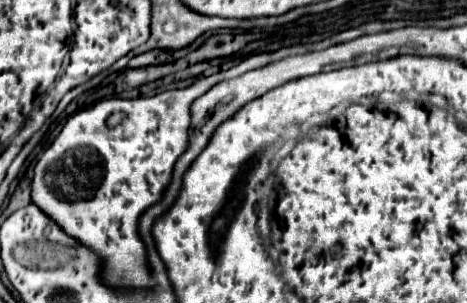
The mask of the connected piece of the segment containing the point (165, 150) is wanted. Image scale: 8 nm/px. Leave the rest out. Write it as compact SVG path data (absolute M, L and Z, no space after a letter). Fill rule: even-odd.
M370 20L370 22L364 22L364 24L356 26L356 28L344 30L340 34L334 34L334 36L324 38L318 42L296 44L296 46L280 48L276 52L262 52L262 54L248 56L238 66L234 66L234 68L230 68L226 72L218 72L218 74L200 78L200 80L196 80L188 88L166 90L162 94L156 94L156 96L152 97L139 96L135 99L114 97L103 99L92 105L92 108L86 108L86 110L74 114L66 122L66 126L62 128L58 138L52 142L52 146L42 154L42 158L38 160L38 164L34 168L32 202L40 210L44 210L58 226L62 226L70 236L78 238L80 242L90 246L98 256L102 256L102 260L104 260L104 270L102 272L104 272L104 278L106 278L108 284L112 284L112 286L150 286L148 266L146 266L146 252L144 252L142 240L138 236L138 216L148 206L152 206L154 202L160 200L166 184L170 182L172 166L174 166L176 158L188 146L190 104L200 94L210 90L216 82L222 82L222 80L228 80L228 78L236 78L236 76L240 76L240 74L244 74L248 70L266 66L266 64L276 62L280 58L286 58L286 56L292 56L292 54L321 51L328 48L330 44L348 42L348 40L354 40L354 38L358 38L362 34L386 32L386 30L402 28L402 26L408 26L408 24L412 24L412 22L410 20L390 20L390 22L388 20ZM92 202L102 202L102 210L98 210L98 214L92 214Z

